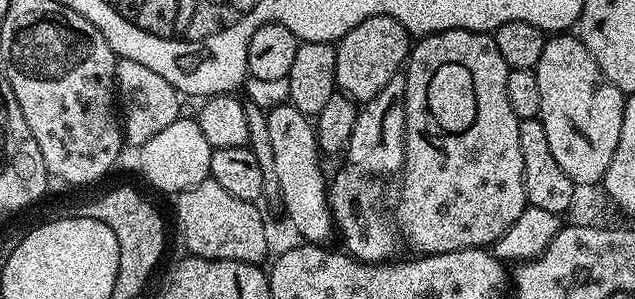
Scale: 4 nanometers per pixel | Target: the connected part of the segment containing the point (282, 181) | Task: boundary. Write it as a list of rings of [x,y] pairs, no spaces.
[[[285,104],[272,107],[265,111],[266,116],[266,142],[270,145],[270,162],[274,165],[274,178],[278,181],[278,190],[282,193],[282,206],[294,225],[294,230],[299,234],[301,241],[306,244],[329,243],[330,233],[335,233],[336,223],[334,215],[330,212],[328,197],[328,178],[322,175],[318,167],[318,154],[320,147],[316,135],[316,126],[307,115],[300,112],[300,108]]]

